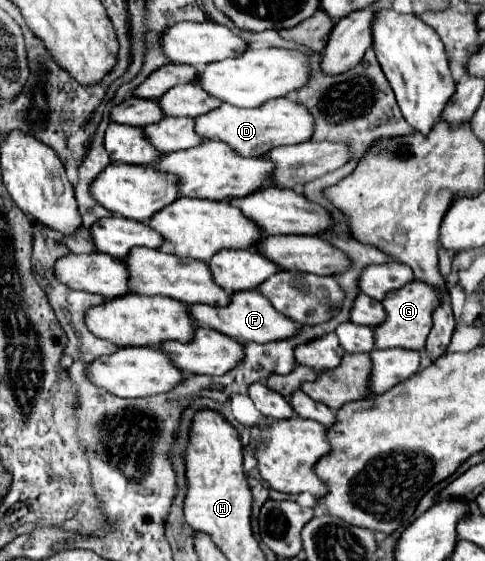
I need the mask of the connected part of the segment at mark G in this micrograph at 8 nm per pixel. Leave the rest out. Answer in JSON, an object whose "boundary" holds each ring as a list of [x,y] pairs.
{"boundary":[[[412,281],[402,289],[394,289],[388,297],[384,297],[382,305],[386,311],[386,319],[372,327],[374,329],[374,349],[420,349],[426,343],[426,337],[432,327],[432,309],[438,303],[438,291],[422,281]]]}

